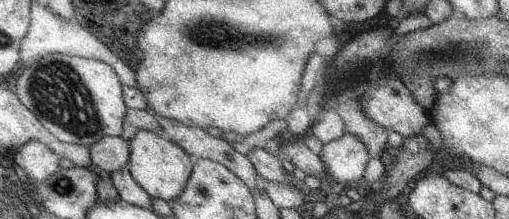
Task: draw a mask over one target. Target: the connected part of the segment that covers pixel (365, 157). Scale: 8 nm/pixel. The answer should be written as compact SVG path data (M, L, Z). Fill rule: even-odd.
M351 133L324 144L320 157L327 167L328 180L341 190L346 183L362 179L366 165L371 159L361 139Z

